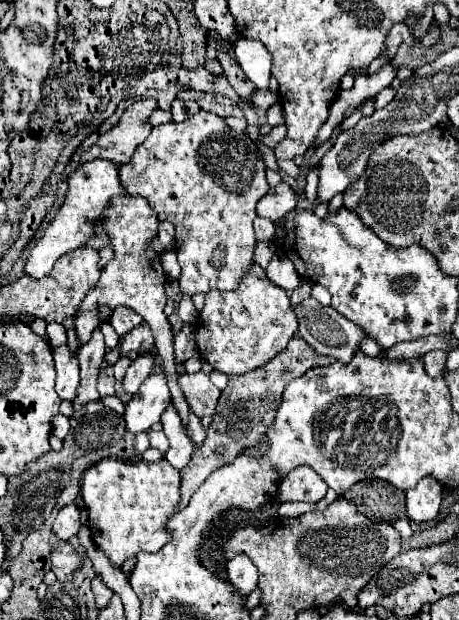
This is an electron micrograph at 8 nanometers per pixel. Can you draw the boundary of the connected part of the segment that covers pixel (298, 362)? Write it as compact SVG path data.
M296 335L288 341L286 349L280 351L274 359L270 359L266 365L246 371L242 375L232 375L228 379L228 387L222 391L218 399L212 425L208 427L208 433L206 433L208 435L206 441L194 449L188 467L180 473L182 475L182 505L178 505L178 509L188 505L198 485L202 485L202 481L206 481L206 477L214 469L234 461L234 457L242 453L244 449L258 445L258 441L262 439L266 431L266 425L270 425L270 419L274 417L280 405L286 385L292 379L298 379L302 373L306 373L312 367L332 365L332 361L334 361L332 357L322 357L314 353L314 349L310 349L310 345L306 345L306 341L302 341L302 337Z

